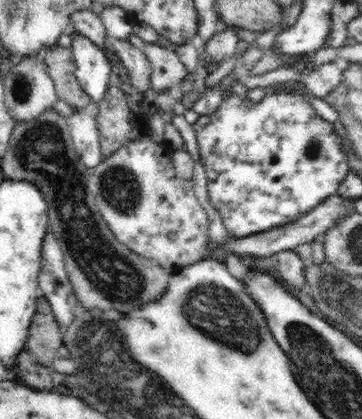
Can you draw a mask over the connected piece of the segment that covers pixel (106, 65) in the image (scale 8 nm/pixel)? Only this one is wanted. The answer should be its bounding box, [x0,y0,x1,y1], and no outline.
[71,30,111,103]

